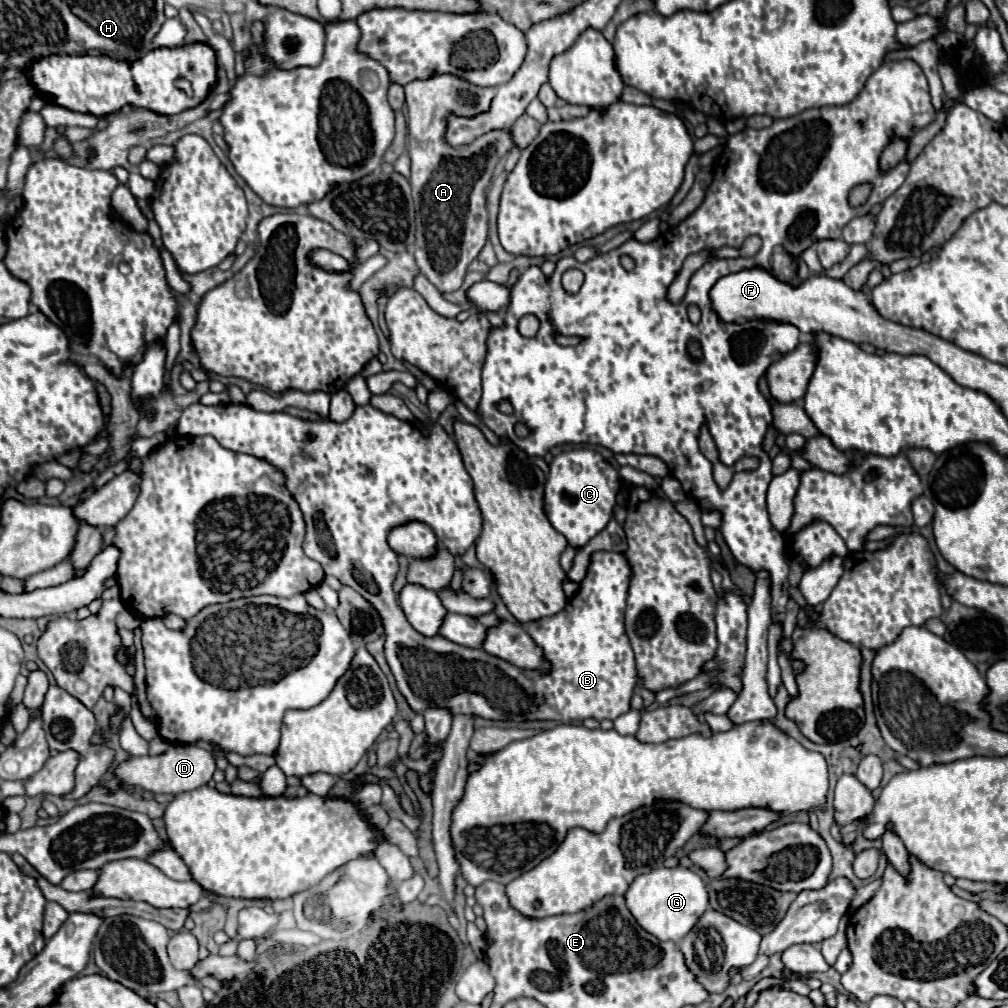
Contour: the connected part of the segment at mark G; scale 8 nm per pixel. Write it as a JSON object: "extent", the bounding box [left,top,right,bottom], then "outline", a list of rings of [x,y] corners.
{"extent":[625,868,709,942],"outline":[[[655,868],[649,874],[637,876],[625,894],[627,908],[637,924],[659,940],[679,942],[701,918],[709,906],[705,882],[689,868]]]}

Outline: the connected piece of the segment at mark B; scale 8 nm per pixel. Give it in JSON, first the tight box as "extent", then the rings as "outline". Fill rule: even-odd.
{"extent":[177,404,637,722],"outline":[[[193,404],[181,414],[177,432],[181,436],[209,434],[229,450],[265,458],[287,476],[287,488],[299,502],[307,524],[307,534],[303,542],[305,554],[317,560],[323,566],[325,574],[335,576],[341,580],[341,584],[347,584],[353,590],[357,590],[379,612],[383,620],[387,664],[397,680],[399,692],[405,696],[413,712],[421,712],[425,708],[445,708],[451,714],[469,714],[487,720],[513,722],[575,722],[585,718],[595,718],[601,722],[605,718],[615,720],[617,716],[629,712],[629,702],[637,684],[637,668],[623,624],[627,588],[633,576],[625,554],[593,552],[589,558],[587,574],[581,580],[577,594],[569,598],[567,606],[555,616],[541,618],[529,624],[529,632],[535,644],[543,650],[543,658],[549,662],[547,674],[539,670],[519,670],[517,666],[487,654],[483,648],[463,648],[461,644],[455,644],[443,636],[427,638],[415,632],[415,628],[411,628],[411,624],[407,622],[393,590],[393,580],[399,566],[397,554],[387,544],[387,532],[393,526],[405,524],[409,520],[421,520],[435,530],[437,540],[453,554],[463,554],[481,534],[481,510],[473,494],[473,480],[463,466],[457,444],[439,424],[433,424],[433,434],[427,438],[415,424],[403,422],[391,414],[383,414],[371,404],[357,406],[353,416],[343,424],[331,420],[307,422],[285,412],[259,412],[247,404]],[[305,438],[317,438],[317,448],[303,452],[301,444],[305,442]],[[463,692],[473,692],[475,704],[451,704],[451,698]]]}

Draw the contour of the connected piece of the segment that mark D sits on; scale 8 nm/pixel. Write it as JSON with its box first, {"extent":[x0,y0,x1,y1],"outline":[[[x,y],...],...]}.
{"extent":[113,744,215,794],"outline":[[[171,744],[169,750],[161,756],[131,756],[115,768],[113,776],[121,782],[123,788],[139,786],[141,790],[151,790],[155,794],[181,794],[205,786],[214,772],[215,758],[207,750],[189,744]]]}

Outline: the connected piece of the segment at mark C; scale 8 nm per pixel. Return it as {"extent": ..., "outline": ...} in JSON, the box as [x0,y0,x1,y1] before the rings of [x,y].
{"extent":[545,450,621,548],"outline":[[[573,450],[563,452],[553,458],[545,484],[545,510],[549,522],[559,530],[573,548],[583,548],[595,534],[599,534],[615,506],[615,496],[621,488],[621,478],[613,466],[609,466],[603,456],[595,450]]]}

